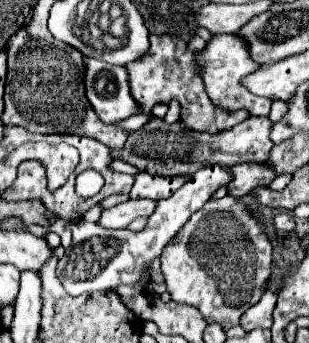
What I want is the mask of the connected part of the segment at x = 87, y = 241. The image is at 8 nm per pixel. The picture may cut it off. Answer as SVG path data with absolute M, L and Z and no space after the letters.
M210 165L196 171L188 179L188 183L182 185L172 197L160 199L156 203L156 209L150 215L148 225L138 233L130 229L108 231L108 229L102 229L98 223L88 223L82 219L74 221L72 223L74 245L66 249L56 269L60 283L72 297L78 297L82 293L92 293L92 291L112 291L120 285L140 283L150 273L150 263L156 257L160 257L162 249L176 237L176 233L184 227L184 223L192 217L192 213L202 209L202 205L214 195L214 191L222 185L228 185L230 179L232 179L232 173L224 171L222 165Z

